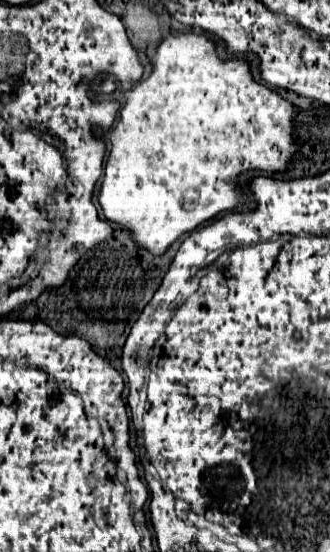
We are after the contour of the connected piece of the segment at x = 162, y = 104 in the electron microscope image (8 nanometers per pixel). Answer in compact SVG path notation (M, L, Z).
M185 33L185 35L169 35L167 39L161 41L153 61L153 73L147 79L141 79L133 89L127 91L125 101L121 105L121 117L117 121L117 125L109 131L109 139L111 139L111 149L109 149L109 157L107 157L107 165L105 165L105 177L103 177L103 185L99 191L99 203L103 207L103 215L107 217L107 221L115 221L121 227L127 227L133 233L133 239L153 251L155 255L161 255L167 251L167 247L181 237L183 233L193 231L197 225L201 225L203 221L233 209L235 205L241 203L241 193L235 189L235 177L247 169L261 169L261 171L285 171L289 159L297 153L297 145L293 141L293 117L297 113L297 107L293 107L289 101L285 101L281 95L277 95L275 91L259 85L251 73L249 73L249 63L245 59L219 59L215 53L213 43L203 37L203 35L193 35L193 33Z

